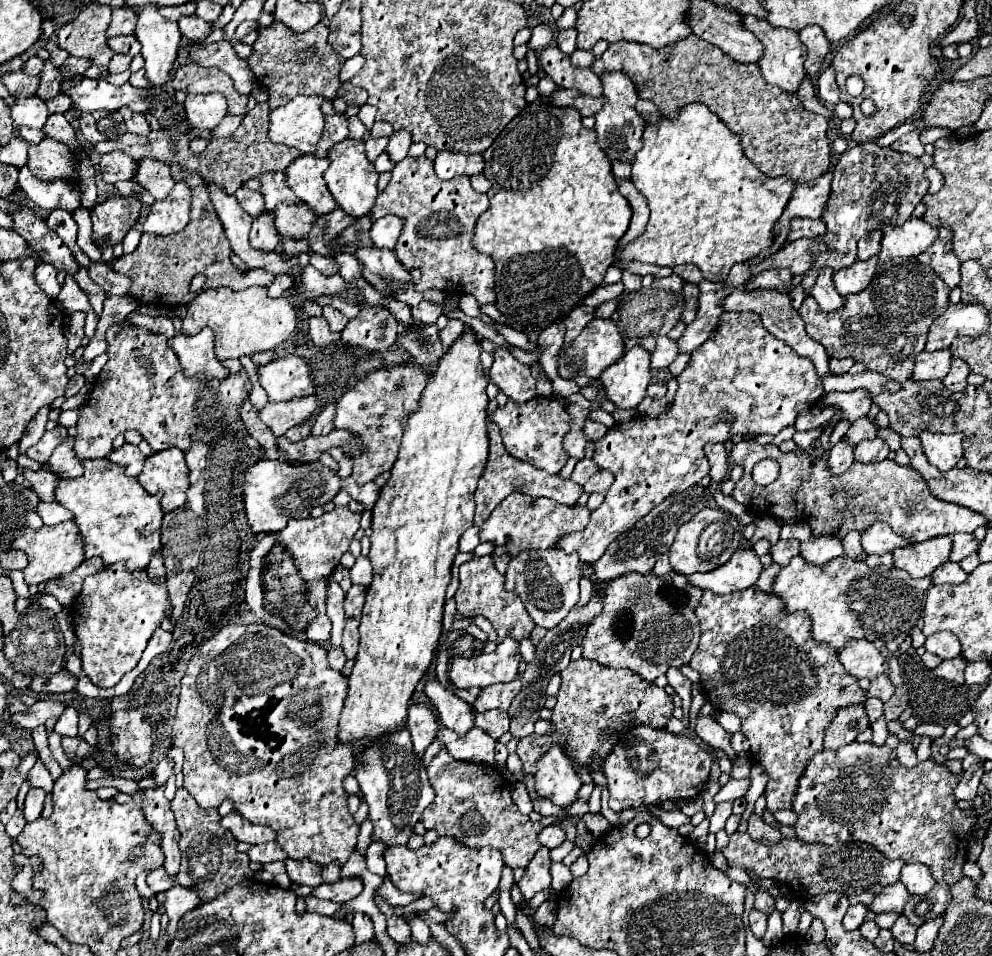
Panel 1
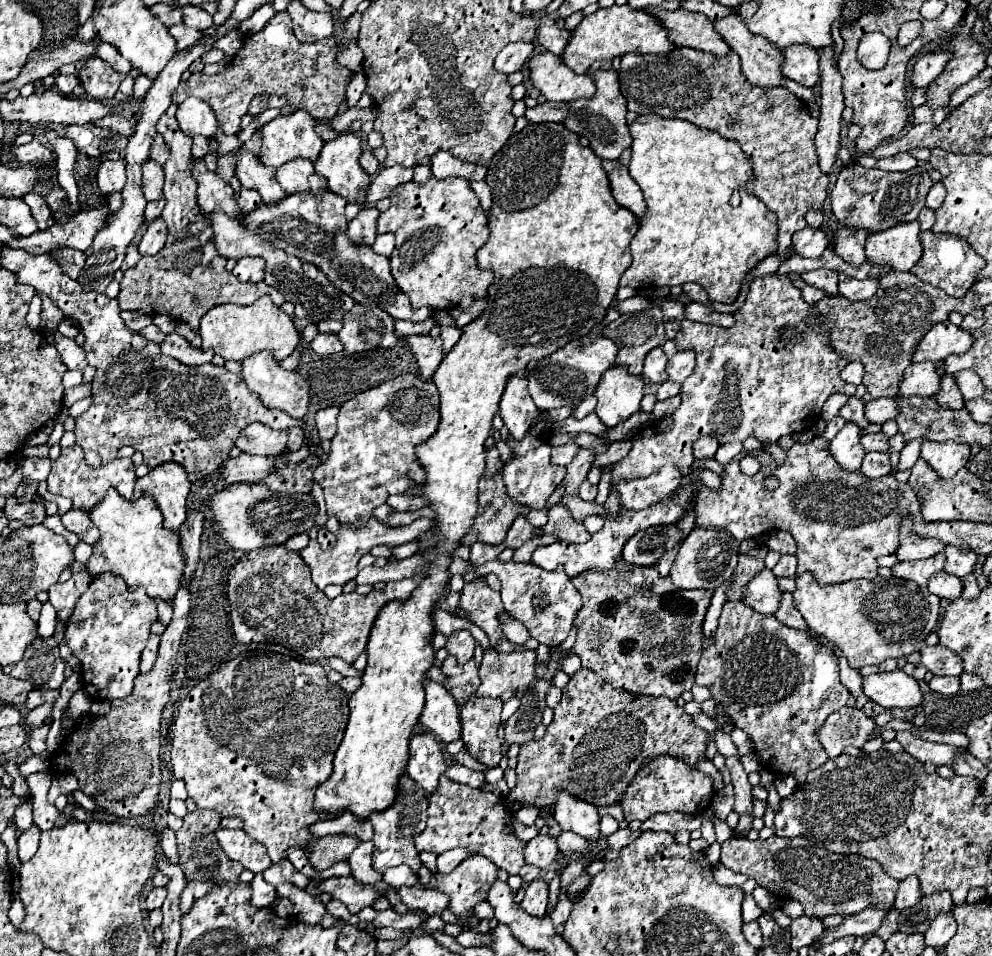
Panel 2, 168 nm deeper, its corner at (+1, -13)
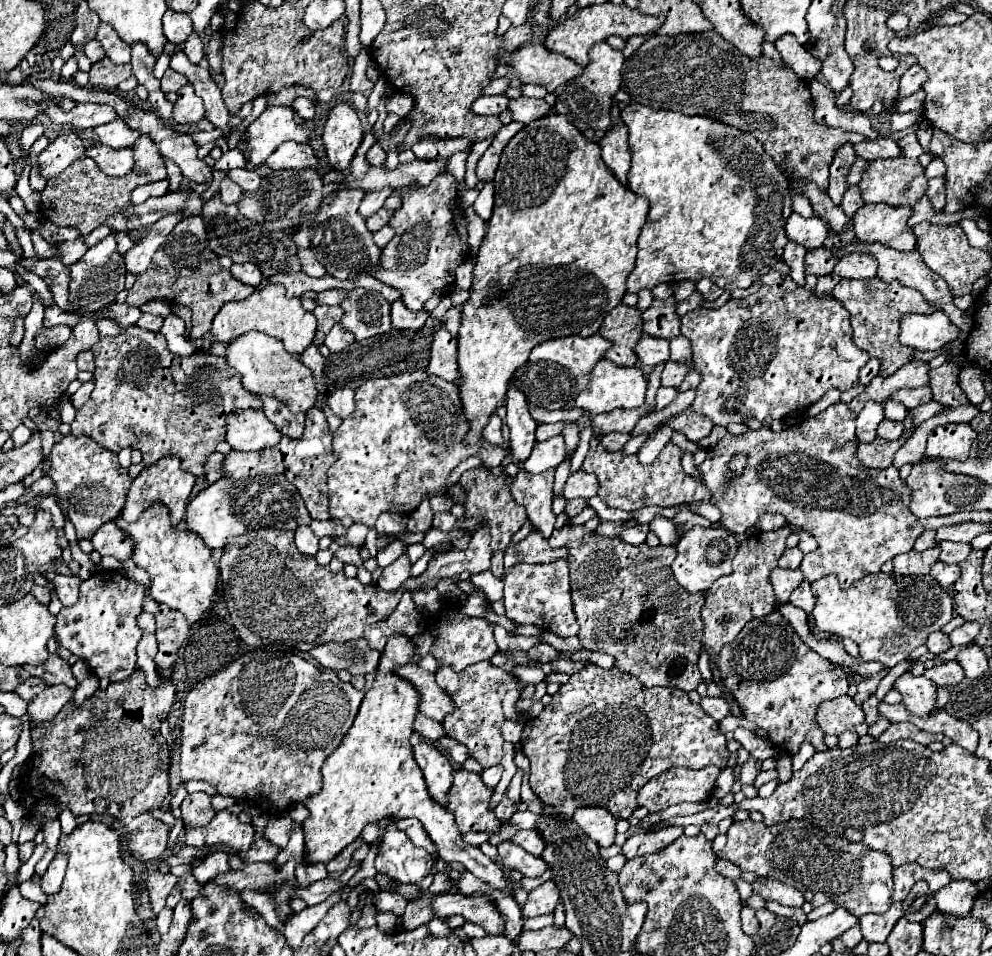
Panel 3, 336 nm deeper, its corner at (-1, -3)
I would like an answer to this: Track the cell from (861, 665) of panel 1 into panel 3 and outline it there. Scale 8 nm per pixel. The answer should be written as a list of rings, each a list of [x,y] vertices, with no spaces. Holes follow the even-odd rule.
[[[904,673],[896,679],[894,689],[902,693],[902,703],[920,717],[930,717],[930,713],[936,713],[936,685],[926,679],[924,675],[914,677],[912,673]]]

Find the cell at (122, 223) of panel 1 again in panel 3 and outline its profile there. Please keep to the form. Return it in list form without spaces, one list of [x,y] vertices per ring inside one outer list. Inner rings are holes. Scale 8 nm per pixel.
[[[108,235],[100,243],[92,245],[86,255],[70,267],[70,309],[68,313],[94,313],[102,309],[104,305],[110,305],[116,301],[116,295],[124,289],[124,259],[116,251],[114,235]]]

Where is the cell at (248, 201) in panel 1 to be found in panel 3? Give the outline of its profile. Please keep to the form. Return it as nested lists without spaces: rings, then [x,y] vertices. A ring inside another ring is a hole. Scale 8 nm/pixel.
[[[232,169],[232,171],[228,171],[228,177],[234,183],[238,183],[244,191],[250,191],[250,193],[260,187],[260,175],[250,169]]]

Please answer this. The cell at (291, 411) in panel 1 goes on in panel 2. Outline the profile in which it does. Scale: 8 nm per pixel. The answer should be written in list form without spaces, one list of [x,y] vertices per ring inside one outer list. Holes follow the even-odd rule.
[[[250,423],[236,439],[236,447],[250,455],[280,455],[280,451],[286,451],[286,439],[286,431],[276,431],[262,423]]]

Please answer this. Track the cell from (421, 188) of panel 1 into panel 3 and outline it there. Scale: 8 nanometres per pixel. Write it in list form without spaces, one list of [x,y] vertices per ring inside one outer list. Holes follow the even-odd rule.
[[[450,173],[440,175],[424,189],[406,189],[400,193],[404,205],[390,221],[396,235],[382,249],[376,279],[402,291],[402,303],[410,311],[420,311],[436,293],[454,285],[454,271],[470,251],[466,241],[466,217],[458,207],[458,191]]]

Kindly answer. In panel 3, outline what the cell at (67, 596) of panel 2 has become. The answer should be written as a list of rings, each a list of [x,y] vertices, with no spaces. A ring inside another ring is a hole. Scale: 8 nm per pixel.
[[[50,575],[54,587],[56,587],[56,597],[60,599],[62,605],[74,605],[78,599],[78,589],[80,589],[80,577],[78,575]]]

